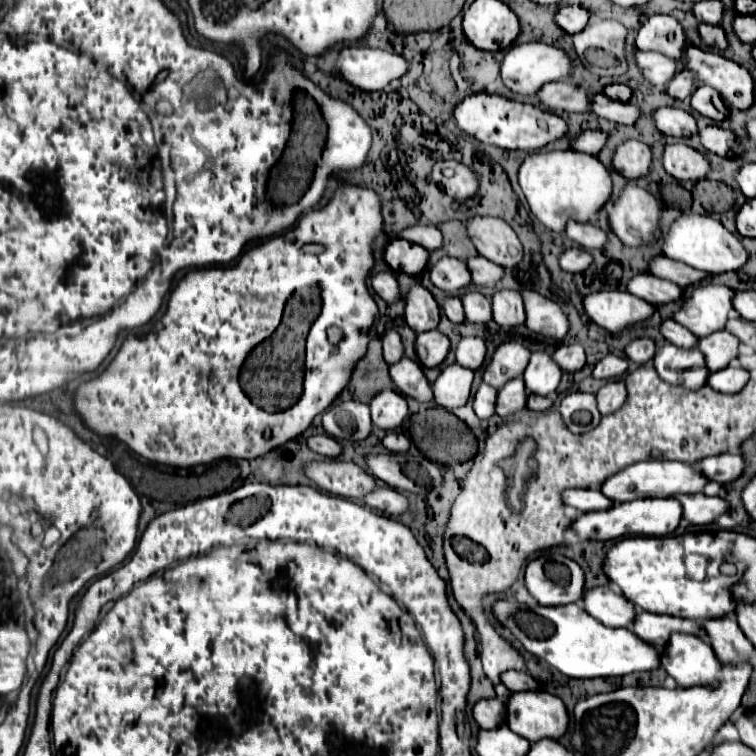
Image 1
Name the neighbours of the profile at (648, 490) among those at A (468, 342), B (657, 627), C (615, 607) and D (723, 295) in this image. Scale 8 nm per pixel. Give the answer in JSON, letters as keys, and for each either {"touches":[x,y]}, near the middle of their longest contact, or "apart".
{"A":"apart","B":"apart","C":"apart","D":"apart"}

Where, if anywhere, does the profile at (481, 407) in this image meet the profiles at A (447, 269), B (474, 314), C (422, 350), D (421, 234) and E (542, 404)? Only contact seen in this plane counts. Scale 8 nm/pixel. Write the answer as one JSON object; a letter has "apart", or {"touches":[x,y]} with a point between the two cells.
{"A":"apart","B":"apart","C":"apart","D":"apart","E":"apart"}

